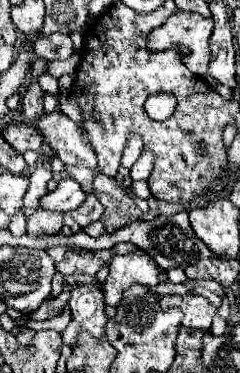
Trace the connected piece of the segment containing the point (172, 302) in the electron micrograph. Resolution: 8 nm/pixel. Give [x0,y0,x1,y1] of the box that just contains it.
[160,296,216,330]

